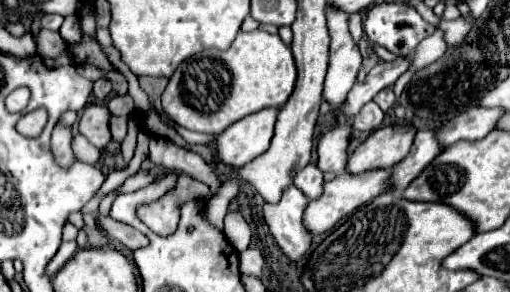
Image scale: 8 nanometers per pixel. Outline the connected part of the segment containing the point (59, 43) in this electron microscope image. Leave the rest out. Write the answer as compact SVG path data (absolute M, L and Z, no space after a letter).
M41 30L39 38L37 38L37 52L55 60L55 56L65 52L65 42L63 42L61 34L51 32L51 30Z

